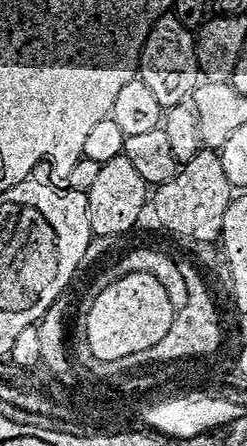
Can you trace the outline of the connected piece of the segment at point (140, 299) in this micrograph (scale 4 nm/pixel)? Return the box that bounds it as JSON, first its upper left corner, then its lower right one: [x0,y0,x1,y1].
[84,274,175,362]

